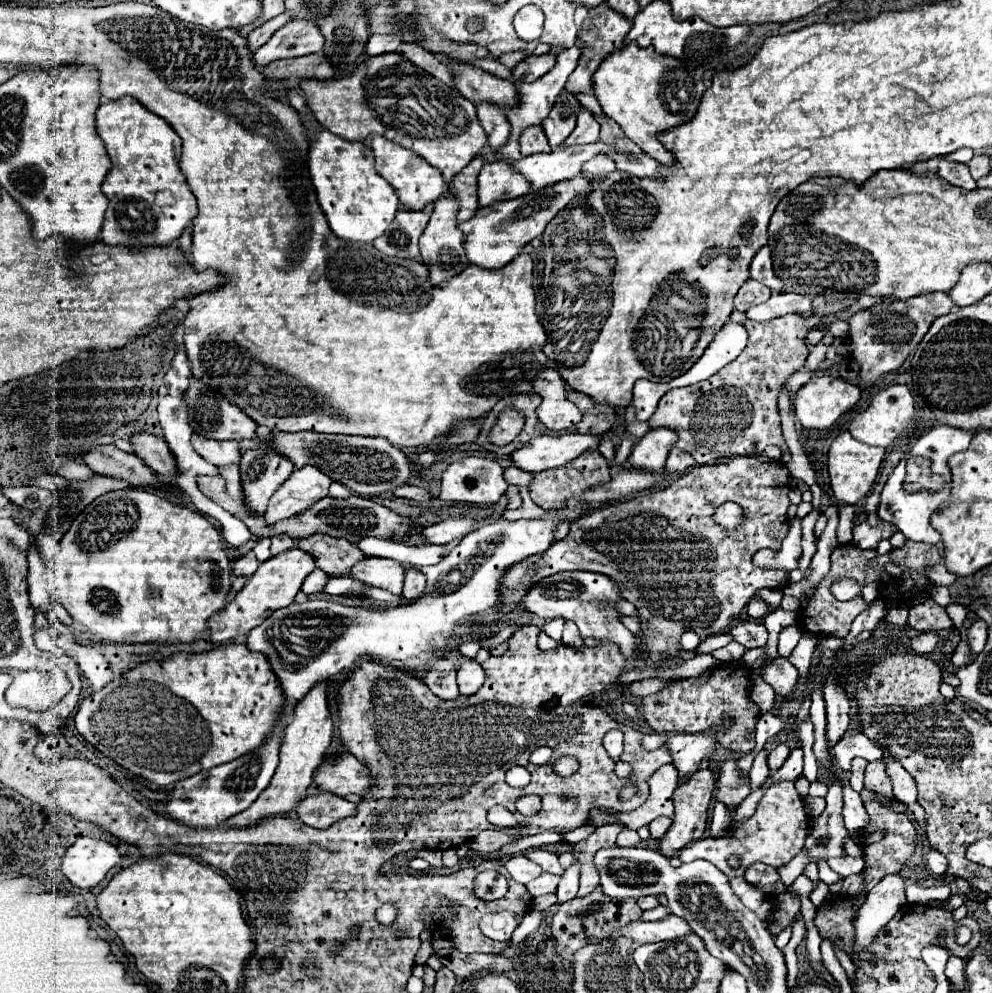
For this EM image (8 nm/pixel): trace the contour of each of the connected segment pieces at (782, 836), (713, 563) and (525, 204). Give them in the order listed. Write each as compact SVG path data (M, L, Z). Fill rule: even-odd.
M773 782L763 792L753 818L735 822L733 826L729 826L725 836L703 838L703 840L687 846L685 850L681 850L679 860L682 863L690 863L697 859L707 860L731 879L743 876L745 870L755 862L763 862L773 868L785 866L795 854L801 852L807 832L809 832L809 816L803 808L803 798L795 790L795 784L793 782ZM731 854L737 854L741 858L741 866L737 869L732 869L728 864L727 858Z
M731 458L723 464L697 466L675 480L669 488L611 504L575 520L565 540L555 542L545 554L523 560L523 564L517 564L515 568L511 568L511 572L507 572L507 576L503 576L499 594L501 602L497 604L501 610L499 620L505 620L513 612L521 612L519 596L523 596L523 592L527 592L527 588L531 588L535 580L551 576L559 570L589 570L609 576L619 586L621 598L635 604L643 632L639 651L653 662L657 662L663 655L678 656L681 652L679 640L683 632L695 632L701 640L725 632L729 624L741 616L743 608L757 594L757 590L777 590L785 588L787 584L785 570L759 568L751 562L753 554L761 548L779 550L789 530L789 470L781 462L759 460L761 458ZM725 502L745 502L743 522L735 530L725 530L713 520L715 510Z
M577 176L573 180L567 180L565 184L539 188L527 196L519 196L515 200L505 200L503 204L491 204L487 208L479 208L471 220L459 224L467 240L469 264L481 268L503 268L521 252L525 244L529 244L533 238L545 232L545 226L559 210L563 210L573 198L587 196L587 192L591 192L591 182L583 176Z

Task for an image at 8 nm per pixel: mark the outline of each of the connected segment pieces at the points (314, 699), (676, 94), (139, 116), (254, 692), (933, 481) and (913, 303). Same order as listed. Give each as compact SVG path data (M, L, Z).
M321 682L315 688L311 688L309 694L297 704L297 708L293 712L293 720L283 732L281 762L271 780L271 788L267 788L267 792L263 792L263 796L259 796L259 800L255 800L255 804L247 812L241 812L239 816L227 820L227 826L249 828L249 826L259 824L259 820L289 814L307 796L307 788L313 782L313 774L315 774L317 766L321 764L321 760L331 744L331 734L333 734L333 722L331 722L325 694L327 694L327 682Z
M629 42L627 46L605 56L593 74L593 94L605 116L615 120L623 128L625 136L659 164L673 164L675 160L671 160L671 152L667 152L657 140L657 132L691 120L701 102L699 88L683 76L679 58L671 60L671 56L657 54L651 46L639 48L635 42Z
M131 96L99 106L97 132L113 162L103 182L109 208L101 228L101 240L129 248L173 244L197 216L197 200L179 168L181 140L177 132Z
M225 644L203 654L173 654L165 660L147 660L127 670L109 688L87 696L73 718L77 732L99 752L115 760L129 772L171 786L201 770L231 762L255 750L275 726L283 708L283 692L271 672L267 658L245 648L245 644Z
M937 424L909 448L905 454L905 480L901 484L901 474L891 474L885 482L885 488L881 492L881 502L877 508L877 516L881 520L887 520L895 524L907 540L925 542L925 544L939 544L941 536L937 530L933 530L929 518L935 508L947 500L951 492L951 472L947 468L947 458L955 452L961 452L969 446L975 430L959 430L947 424Z
M931 292L911 300L881 302L853 314L849 320L849 326L851 326L849 348L851 348L851 356L861 366L861 378L871 382L887 372L895 372L905 362L905 358L917 348L917 344L923 340L931 324L939 316L949 314L953 308L955 308L955 302L949 298L949 294Z

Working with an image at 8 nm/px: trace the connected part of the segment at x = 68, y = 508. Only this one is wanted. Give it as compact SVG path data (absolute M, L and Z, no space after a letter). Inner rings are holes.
M95 474L91 480L67 480L67 486L59 492L55 492L53 496L53 506L51 508L39 508L39 514L31 516L31 528L27 528L31 532L31 536L35 536L35 542L39 544L39 552L43 556L53 556L59 550L59 540L65 536L65 532L69 530L71 522L75 520L75 516L87 506L91 504L97 496L107 494L111 490L129 490L131 484L125 480L117 480L117 478L109 478L109 476L99 476Z

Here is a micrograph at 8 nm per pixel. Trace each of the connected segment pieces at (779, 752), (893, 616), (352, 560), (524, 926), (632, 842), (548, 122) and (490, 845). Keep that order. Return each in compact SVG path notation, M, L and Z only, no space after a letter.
M779 744L775 750L771 750L771 752L769 752L769 770L771 770L771 772L779 770L779 768L783 766L783 762L787 760L789 752L791 752L791 750L789 750L787 744Z
M894 605L892 613L886 615L886 622L904 627L907 624L908 613L909 611L905 605Z
M313 534L303 540L297 540L297 546L311 554L317 562L317 568L329 576L347 576L349 568L363 560L363 552L343 538L333 538L327 534Z
M532 910L522 919L519 926L514 930L511 937L511 945L515 946L525 940L531 933L535 932L541 925L544 916L541 912Z
M623 828L623 830L619 832L619 836L617 836L617 842L615 842L615 844L625 846L625 848L631 848L631 846L639 846L639 842L641 842L641 838L639 838L639 834L637 834L635 830Z
M569 102L569 106L553 106L551 108L549 116L541 124L545 134L547 134L547 140L549 140L551 148L565 142L565 138L575 128L575 120L577 120L579 112L581 112L579 102Z
M485 830L475 840L469 842L469 850L475 852L497 852L501 846L513 842L513 836L501 832L501 830Z

